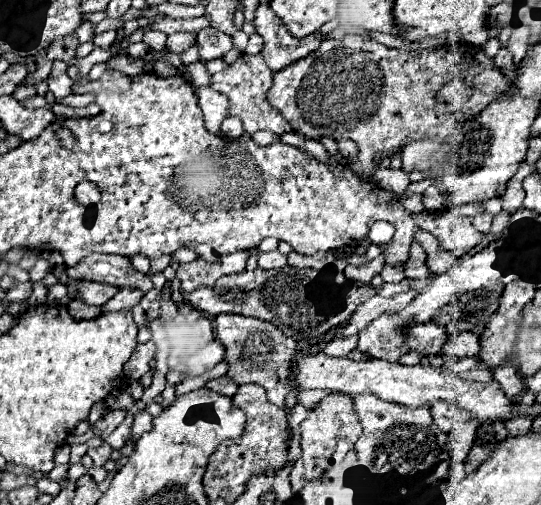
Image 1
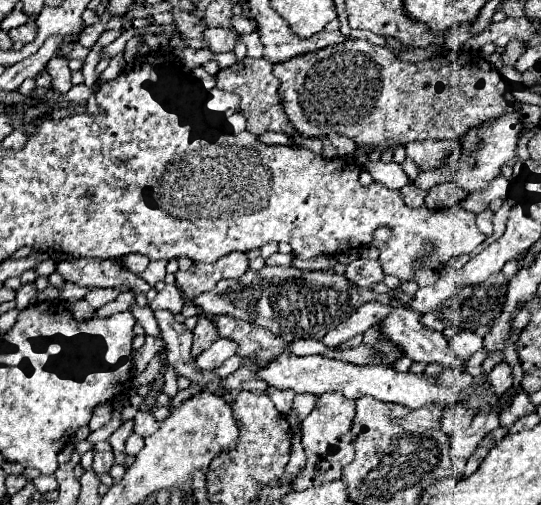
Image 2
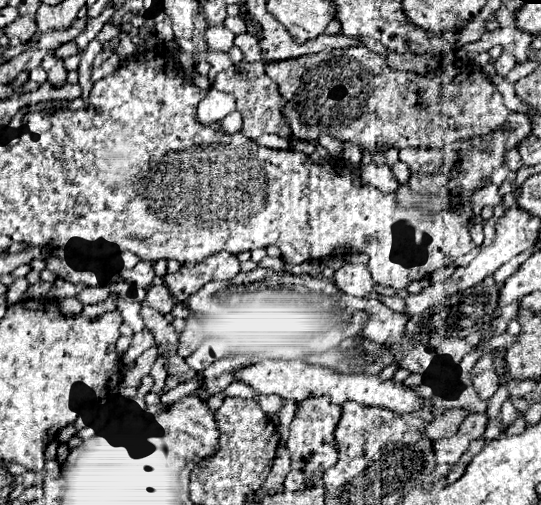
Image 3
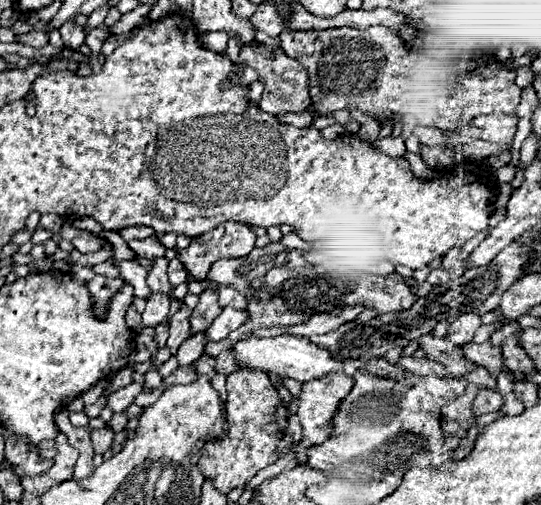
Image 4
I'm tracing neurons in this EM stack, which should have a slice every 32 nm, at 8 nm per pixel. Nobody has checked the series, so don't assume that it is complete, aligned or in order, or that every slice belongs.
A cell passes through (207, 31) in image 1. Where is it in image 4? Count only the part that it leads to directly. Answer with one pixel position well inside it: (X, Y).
(242, 7)

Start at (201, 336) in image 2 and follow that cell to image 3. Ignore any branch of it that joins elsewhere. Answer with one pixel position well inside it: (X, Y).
(194, 335)

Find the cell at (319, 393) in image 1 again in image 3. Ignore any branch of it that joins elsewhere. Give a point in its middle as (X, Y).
(290, 409)

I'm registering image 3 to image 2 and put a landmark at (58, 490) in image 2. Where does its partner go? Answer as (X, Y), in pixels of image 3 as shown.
(42, 486)

